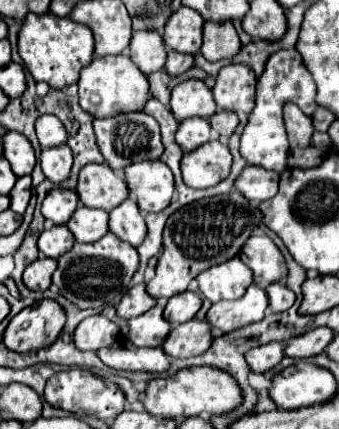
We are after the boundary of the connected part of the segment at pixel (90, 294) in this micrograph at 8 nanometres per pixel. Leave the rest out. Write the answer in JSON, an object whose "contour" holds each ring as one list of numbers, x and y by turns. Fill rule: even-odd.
{"contour":[[106,233,96,243,74,243,74,247,58,259,58,267,52,275,52,283,60,295,80,309,98,309,116,305,128,291,128,283,138,267,138,251,120,241,114,233]]}

